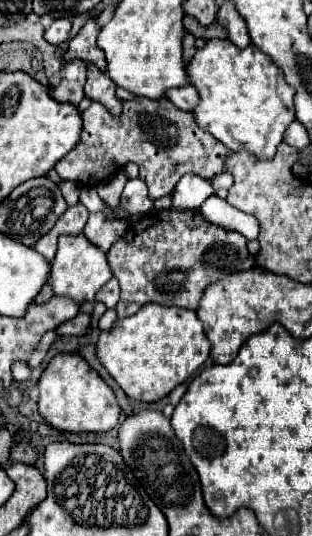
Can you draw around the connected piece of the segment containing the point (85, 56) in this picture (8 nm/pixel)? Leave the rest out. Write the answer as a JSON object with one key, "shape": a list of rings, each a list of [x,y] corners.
{"shape":[[[90,17],[86,21],[86,25],[80,29],[80,33],[76,37],[70,39],[68,43],[68,51],[64,55],[66,61],[72,59],[82,59],[86,63],[94,63],[98,65],[100,71],[106,71],[106,59],[104,59],[104,51],[96,45],[96,37],[100,33],[100,23],[96,17]]]}

